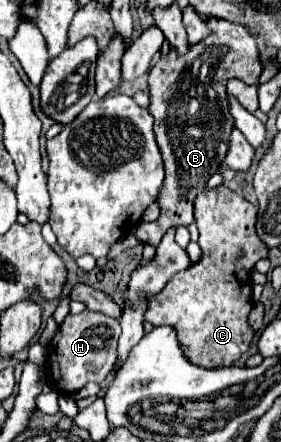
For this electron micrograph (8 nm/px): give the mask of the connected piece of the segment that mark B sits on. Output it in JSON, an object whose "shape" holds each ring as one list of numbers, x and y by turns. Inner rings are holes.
{"shape":[[209,18,207,20,211,34,187,48,185,54,171,56,171,52,177,52,177,48,169,48,167,54,161,54,159,62,151,68,149,72,149,112,155,118,155,136,159,150,163,154,163,164,165,164,165,182,159,190,157,204,161,206,161,216,157,222,141,222,135,228,135,236,139,240,145,240,151,246,157,246,171,226,187,226,193,222,193,200,197,194,201,194,207,186,207,180,221,168,225,162,225,156,229,152,229,132,235,128,233,118,229,118,229,104,225,96,225,84,227,84,227,70,237,76,245,84,257,84,259,74,263,72,261,62,259,62,259,52,257,52,257,42,255,38,247,32,247,28,221,20,221,18]]}

